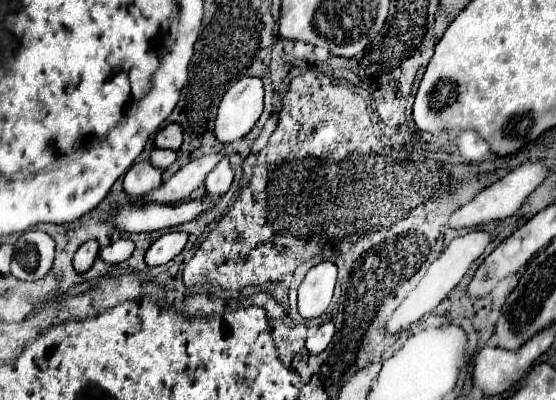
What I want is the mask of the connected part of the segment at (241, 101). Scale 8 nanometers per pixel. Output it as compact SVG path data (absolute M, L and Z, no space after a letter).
M241 77L221 99L215 135L221 143L245 137L263 111L263 81L257 77Z

